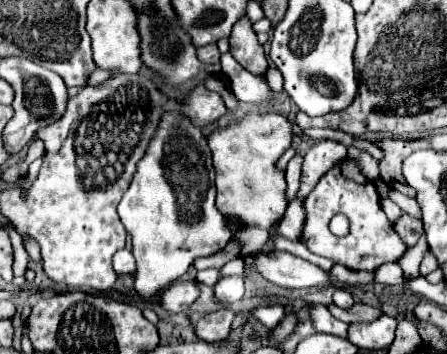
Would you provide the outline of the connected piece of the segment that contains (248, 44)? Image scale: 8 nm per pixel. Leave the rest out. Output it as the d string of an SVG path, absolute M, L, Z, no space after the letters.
M243 17L237 25L233 25L229 43L231 43L231 51L229 51L229 53L231 53L245 69L249 69L251 73L257 73L257 75L265 77L269 65L267 65L263 47L259 45L257 35L255 35L255 31L251 29L251 21L247 21L247 17Z

